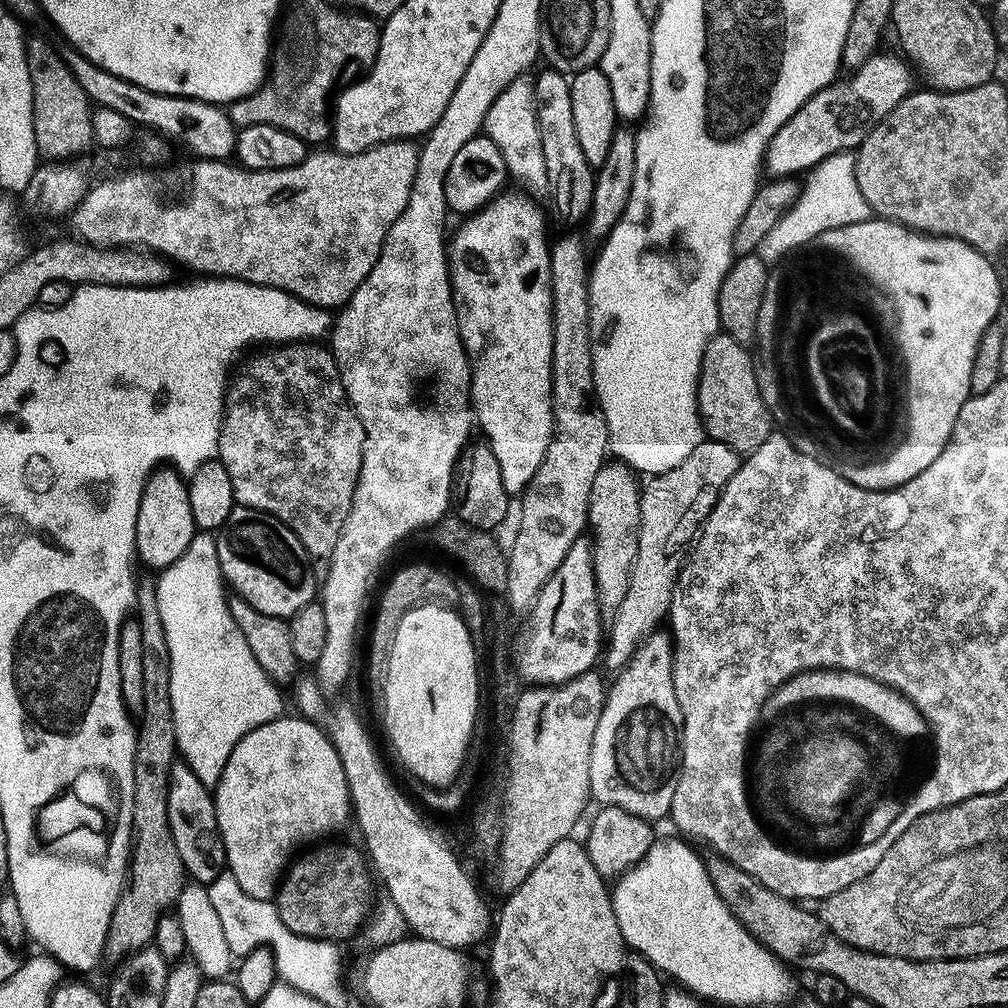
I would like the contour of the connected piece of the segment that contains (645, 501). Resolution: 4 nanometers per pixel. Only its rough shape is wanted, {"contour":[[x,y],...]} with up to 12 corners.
{"contour":[[705,438],[643,485],[637,558],[606,632],[623,668],[665,623],[686,549],[741,453]]}

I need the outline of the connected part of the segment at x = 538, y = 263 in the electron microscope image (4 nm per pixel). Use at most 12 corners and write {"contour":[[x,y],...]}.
{"contour":[[501,191],[451,237],[470,403],[516,498],[552,440],[552,248]]}

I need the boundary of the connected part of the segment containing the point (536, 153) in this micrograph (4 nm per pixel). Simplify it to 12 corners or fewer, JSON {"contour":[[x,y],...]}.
{"contour":[[531,79],[498,94],[482,132],[509,177],[549,191]]}

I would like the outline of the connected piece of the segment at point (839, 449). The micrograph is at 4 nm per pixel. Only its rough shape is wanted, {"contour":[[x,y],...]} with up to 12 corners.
{"contour":[[887,218],[780,301],[784,435],[870,492],[948,444],[1000,308]]}

